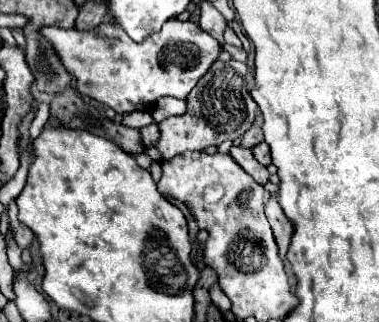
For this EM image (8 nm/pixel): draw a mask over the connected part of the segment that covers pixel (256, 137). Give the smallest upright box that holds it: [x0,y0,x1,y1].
[241,115,263,147]

